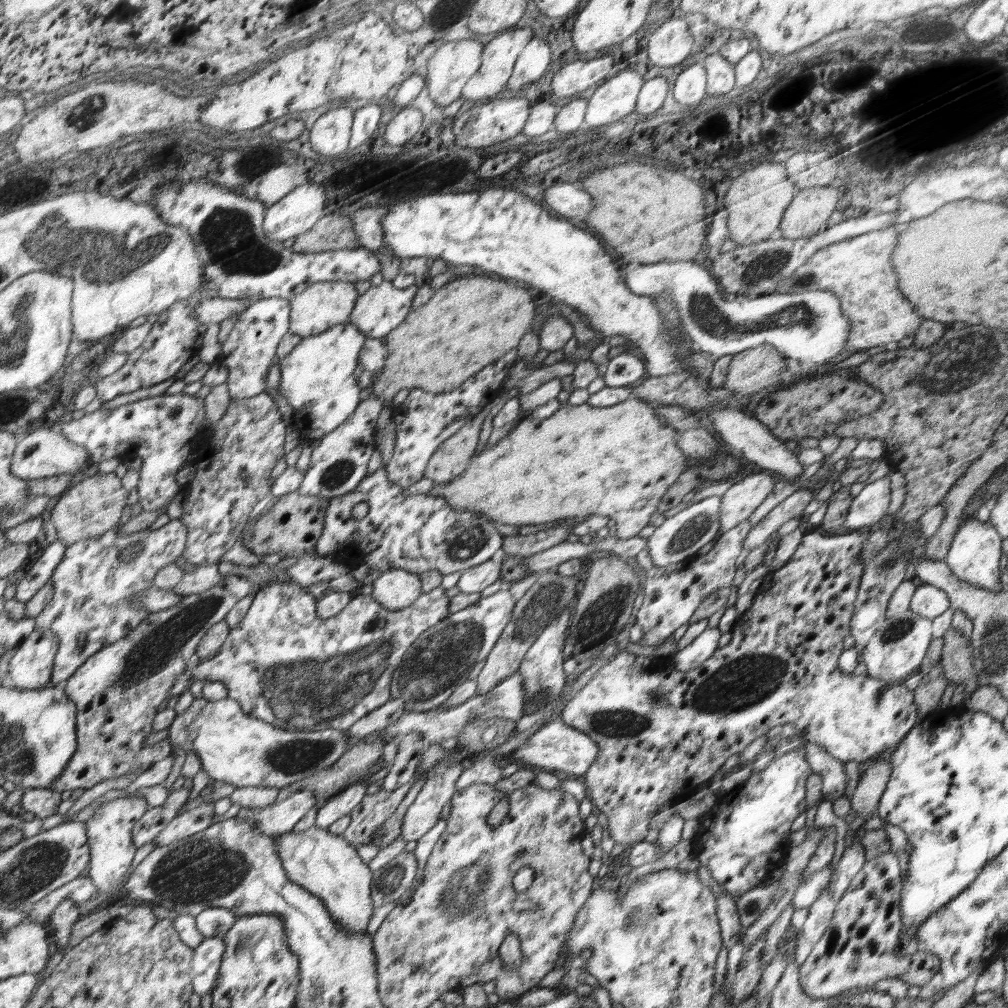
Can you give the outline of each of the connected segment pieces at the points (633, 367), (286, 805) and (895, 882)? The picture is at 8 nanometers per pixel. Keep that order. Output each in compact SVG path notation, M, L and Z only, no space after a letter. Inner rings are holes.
M628 351L612 358L608 363L604 381L608 388L633 387L645 374L645 364Z
M312 790L294 792L290 798L282 802L274 802L266 808L252 808L234 811L238 819L244 821L256 821L256 827L266 835L280 835L284 832L291 832L295 826L304 818L308 810L316 806L317 797Z
M891 849L865 862L838 901L829 928L802 963L801 984L806 994L816 1000L827 999L883 978L901 978L919 987L932 979L940 967L934 954L916 951L900 955L898 960L892 954L900 932L901 893L902 870Z

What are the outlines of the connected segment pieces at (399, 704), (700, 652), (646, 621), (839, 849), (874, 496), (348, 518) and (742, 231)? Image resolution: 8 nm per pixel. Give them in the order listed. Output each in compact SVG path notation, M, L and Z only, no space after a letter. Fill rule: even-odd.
M391 697L382 707L376 708L370 715L358 720L350 729L346 730L354 739L362 739L374 735L392 724L395 724L405 713L405 701Z
M718 627L706 629L688 647L672 656L673 668L686 671L700 666L718 648L720 636Z
M746 520L745 523L723 532L708 554L695 555L684 562L672 563L665 567L653 563L647 548L636 554L634 564L640 566L646 574L646 581L643 583L644 598L637 613L637 623L642 626L646 645L654 646L666 641L682 624L686 624L692 618L702 600L732 584L732 578L736 574L736 558L752 527L753 525Z
M822 800L817 806L817 813L814 820L814 826L817 829L826 828L829 826L836 827L838 832L834 852L834 858L831 861L832 868L836 869L840 858L842 858L848 843L848 833L851 827L846 823L845 817L839 817L834 814L833 803Z
M889 475L867 483L860 493L853 498L842 531L857 531L872 529L887 515L890 504Z
M383 466L374 474L367 475L354 491L329 501L324 529L315 550L333 556L344 566L352 564L356 568L369 564L375 573L390 568L402 568L418 574L438 570L445 575L482 564L502 548L502 535L491 520L481 516L480 511L454 509L440 496L411 494L392 484ZM358 502L369 504L369 511L362 520L352 518L352 509ZM410 538L418 544L416 554L412 546L406 546Z
M784 180L778 182L766 190L756 192L754 196L748 196L732 206L728 206L728 233L729 238L740 245L750 245L759 243L771 238L771 234L780 226L784 211L788 208L788 204L792 202L792 198L796 196L796 188L792 180Z

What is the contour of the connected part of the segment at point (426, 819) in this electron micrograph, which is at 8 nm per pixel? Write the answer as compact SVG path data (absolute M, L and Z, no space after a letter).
M471 757L447 766L444 774L431 774L418 796L408 807L402 821L402 837L406 842L422 838L440 820L442 808L457 794L457 781L472 764Z

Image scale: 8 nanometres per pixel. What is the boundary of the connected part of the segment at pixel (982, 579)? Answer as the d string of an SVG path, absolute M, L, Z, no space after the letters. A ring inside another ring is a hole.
M968 518L965 524L955 532L954 540L945 556L945 563L954 576L976 588L996 590L1000 584L1000 558L1002 558L1002 536L990 522L980 522L977 518Z

